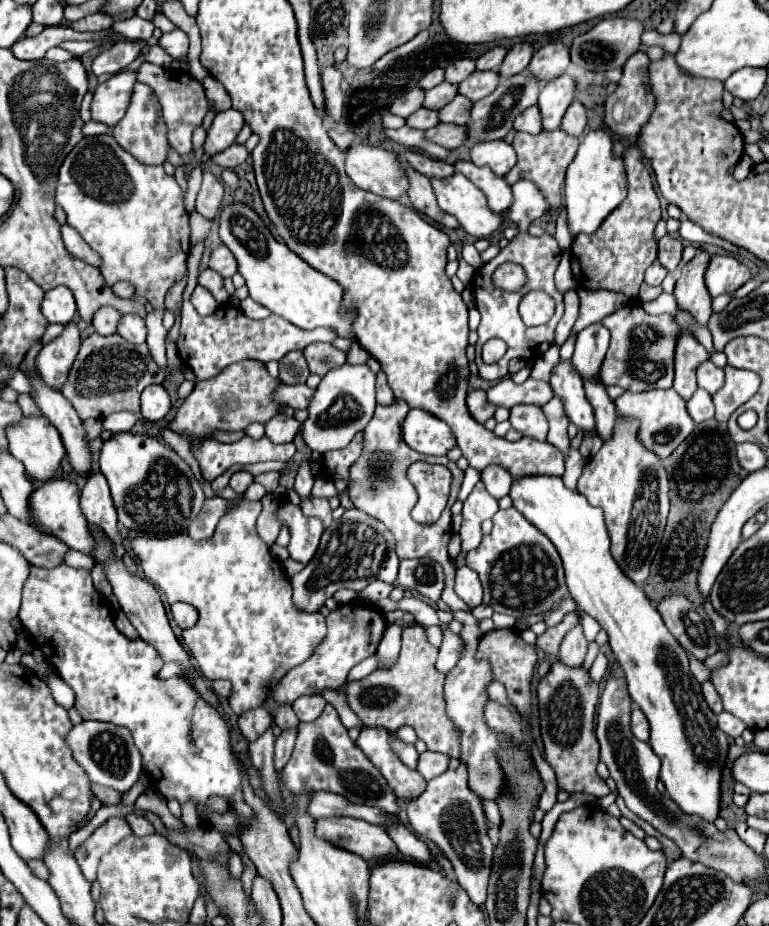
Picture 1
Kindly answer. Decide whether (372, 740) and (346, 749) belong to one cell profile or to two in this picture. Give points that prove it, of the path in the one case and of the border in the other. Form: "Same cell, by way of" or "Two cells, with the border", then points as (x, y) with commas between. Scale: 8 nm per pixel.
Two cells, with the border (355, 742), (358, 748), (366, 755), (366, 758), (382, 773), (388, 788), (397, 799)

